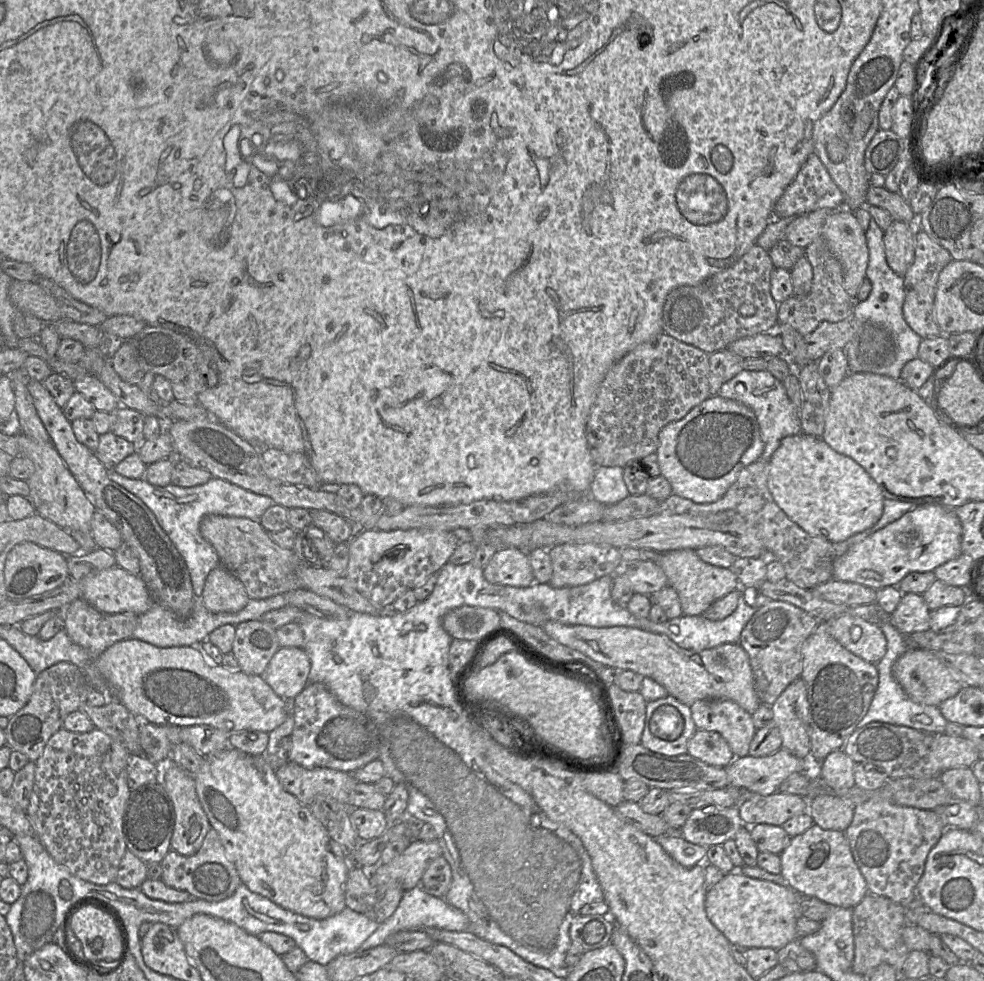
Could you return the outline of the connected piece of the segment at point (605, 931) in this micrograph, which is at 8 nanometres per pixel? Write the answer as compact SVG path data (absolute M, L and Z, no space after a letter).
M578 915L571 923L569 935L586 952L611 943L613 929L614 922L609 916Z

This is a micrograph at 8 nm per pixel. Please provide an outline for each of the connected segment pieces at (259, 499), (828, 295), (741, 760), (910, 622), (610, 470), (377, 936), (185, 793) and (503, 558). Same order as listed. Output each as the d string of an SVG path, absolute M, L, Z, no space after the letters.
M114 470L109 471L109 478L137 496L155 515L158 524L183 557L189 570L194 594L198 599L202 596L208 574L220 564L214 548L200 533L202 518L206 515L219 515L259 521L265 511L275 505L273 499L268 496L253 493L213 477L207 483L194 487L179 487L172 484L166 487L154 486L143 478L127 478Z
M817 237L805 248L805 256L813 270L812 286L806 295L792 295L778 305L778 326L788 324L802 336L811 334L822 322L839 322L853 314L855 299L844 289L840 262L829 250L824 238Z
M781 748L768 756L735 757L725 769L728 786L766 796L778 791L780 784L791 774L812 773L816 767L810 759L799 758Z
M903 593L889 622L903 635L930 630L930 609L923 595Z
M597 466L588 495L603 505L616 504L630 495L619 466Z
M418 884L413 889L404 892L394 913L386 921L378 925L378 928L373 934L361 944L358 951L365 951L385 944L388 937L399 931L439 928L461 932L467 931L468 926L469 919L461 910L448 904L444 898L429 895L423 890L420 884Z
M169 759L159 762L158 765L164 765L163 786L173 803L175 812L171 850L183 856L192 856L200 850L208 831L212 828L197 796L194 778Z
M513 547L500 548L483 568L483 575L491 584L528 587L535 582L528 553Z

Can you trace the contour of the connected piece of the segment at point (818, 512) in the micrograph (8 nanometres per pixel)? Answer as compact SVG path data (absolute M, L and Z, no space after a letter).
M800 433L783 438L769 460L767 486L775 503L790 520L809 535L832 543L843 542L871 528L883 514L885 497L880 486L857 462L834 451L820 437Z

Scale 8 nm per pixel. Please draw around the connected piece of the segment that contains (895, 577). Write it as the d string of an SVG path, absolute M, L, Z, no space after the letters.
M937 503L917 505L900 519L878 530L833 561L833 579L875 590L897 587L911 572L930 572L962 555L962 525L951 508Z

